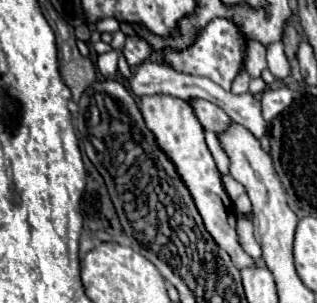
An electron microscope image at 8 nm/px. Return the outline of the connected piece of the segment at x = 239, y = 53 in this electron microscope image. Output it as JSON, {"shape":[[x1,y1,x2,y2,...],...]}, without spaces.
{"shape":[[213,18,195,38,193,44,209,44,209,46,189,46,183,50,163,48,163,60,189,60,189,74,207,74,213,82,221,84,225,90,231,88,231,82,239,74,247,56,247,40,239,28,229,18]]}

